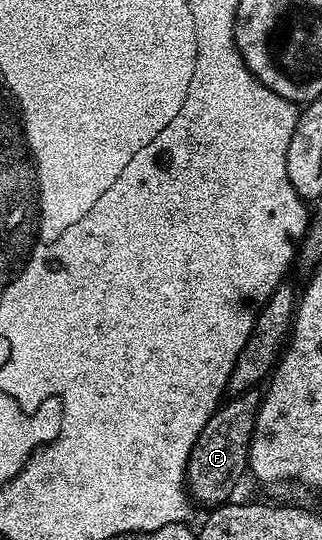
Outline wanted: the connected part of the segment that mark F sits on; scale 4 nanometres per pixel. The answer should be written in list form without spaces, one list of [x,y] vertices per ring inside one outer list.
[[[236,395],[228,400],[225,400],[223,404],[221,404],[214,415],[210,415],[206,427],[202,427],[202,431],[190,451],[190,459],[186,467],[186,488],[191,500],[193,502],[205,501],[208,507],[225,504],[225,502],[231,498],[228,496],[231,495],[232,488],[236,485],[236,480],[238,480],[243,473],[246,473],[248,469],[248,445],[252,441],[258,401],[257,398],[252,398],[252,395]]]

